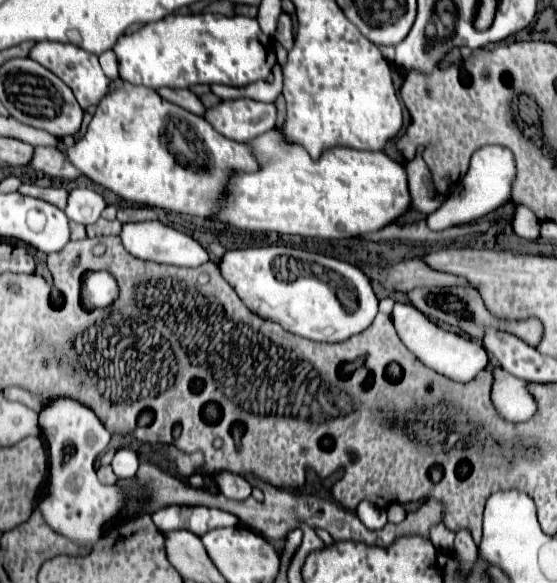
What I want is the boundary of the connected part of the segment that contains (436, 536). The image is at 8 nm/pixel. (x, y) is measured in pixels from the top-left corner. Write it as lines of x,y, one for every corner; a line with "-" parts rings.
434,524
430,528
430,540
444,552
452,550
452,544
454,544
454,532
446,528
446,524

